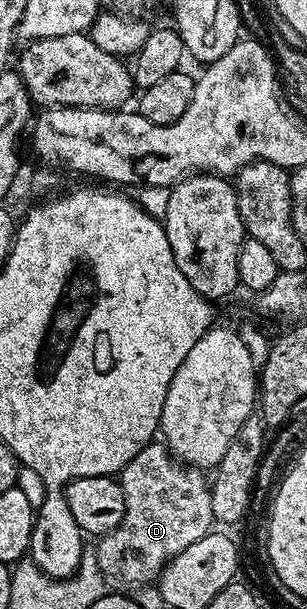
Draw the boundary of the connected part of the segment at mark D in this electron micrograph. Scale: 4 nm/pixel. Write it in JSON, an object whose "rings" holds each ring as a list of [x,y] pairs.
{"rings":[[[164,443],[148,444],[119,473],[121,490],[125,499],[123,522],[115,526],[115,530],[105,533],[96,541],[95,555],[97,565],[106,581],[128,586],[149,586],[158,579],[161,569],[178,556],[191,542],[199,542],[199,538],[208,536],[215,521],[211,510],[211,484],[202,469],[181,463]]]}

